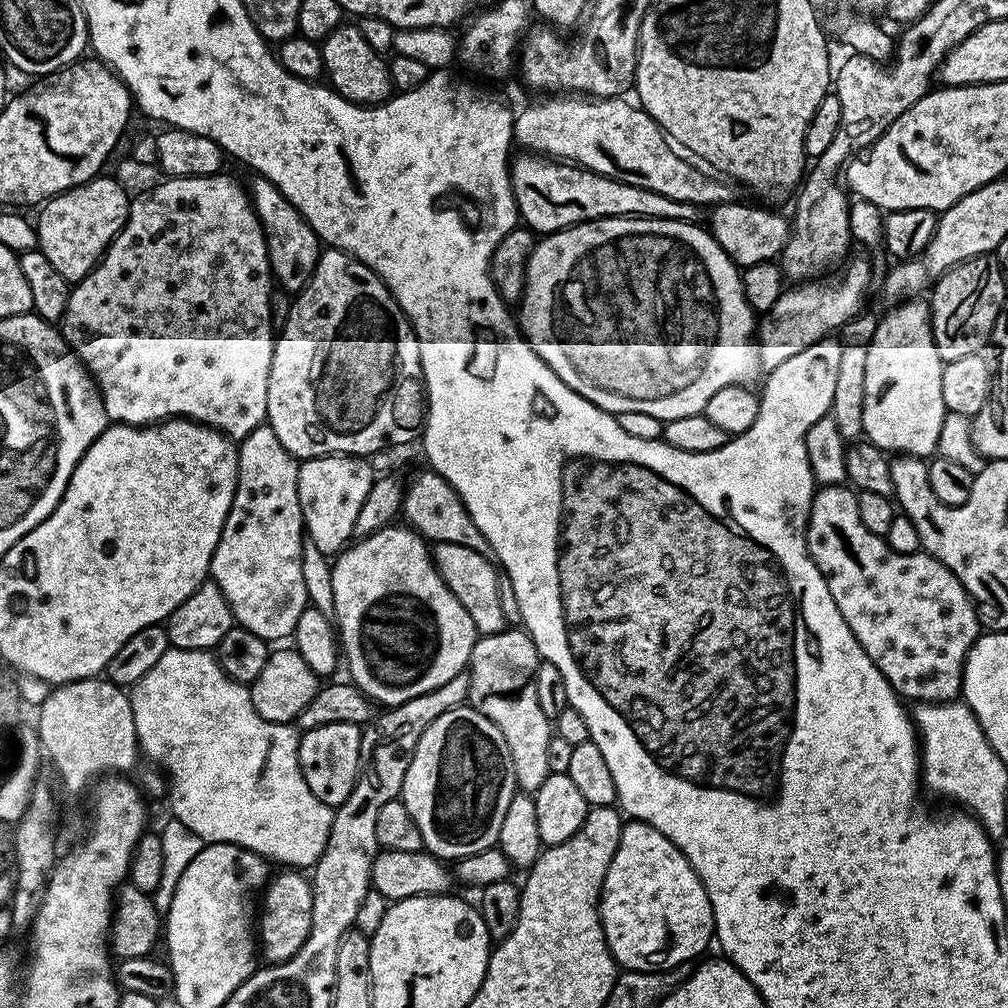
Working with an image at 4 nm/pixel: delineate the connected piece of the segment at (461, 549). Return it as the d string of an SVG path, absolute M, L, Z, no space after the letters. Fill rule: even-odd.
M454 542L436 544L432 548L432 560L450 594L454 594L454 598L462 602L466 614L470 614L480 636L498 634L509 627L506 613L502 610L502 598L498 598L498 578L501 573L493 561L478 554L478 550L470 550L470 546L458 546Z

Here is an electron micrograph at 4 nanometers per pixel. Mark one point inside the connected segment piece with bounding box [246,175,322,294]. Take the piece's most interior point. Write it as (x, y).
(293, 247)

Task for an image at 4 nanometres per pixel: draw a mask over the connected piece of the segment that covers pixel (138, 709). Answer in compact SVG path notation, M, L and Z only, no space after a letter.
M170 646L166 650L166 654L162 654L162 658L158 658L158 663L147 674L142 674L142 678L138 678L136 684L131 685L130 703L134 714L136 743L140 745L141 753L145 757L149 756L154 763L168 768L166 780L170 785L170 792L172 788L171 815L174 819L182 822L183 826L189 827L204 842L237 844L239 848L250 850L257 856L265 857L269 861L277 860L280 866L291 866L296 870L308 870L316 865L328 841L333 809L329 805L323 804L314 794L314 790L310 790L310 786L306 786L306 778L302 778L302 770L298 762L300 736L297 729L292 724L271 724L270 721L264 720L262 714L258 714L258 710L254 710L251 687L239 684L237 680L225 674L211 651L182 650Z

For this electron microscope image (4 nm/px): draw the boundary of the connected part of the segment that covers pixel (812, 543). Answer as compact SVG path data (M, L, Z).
M843 483L817 487L816 495L812 498L810 514L808 515L807 534L808 552L818 566L818 570L830 590L830 598L834 598L834 606L838 606L838 614L842 614L846 626L850 626L854 638L862 646L864 653L871 658L874 666L878 666L878 670L890 682L890 686L895 690L897 696L905 701L912 700L911 702L922 704L947 704L955 701L961 695L964 687L964 663L968 657L968 651L971 650L982 632L982 621L978 615L977 605L974 603L970 593L964 589L958 577L941 560L934 559L923 550L914 554L898 554L894 552L885 537L871 533L862 523L862 517L858 515L856 492Z

